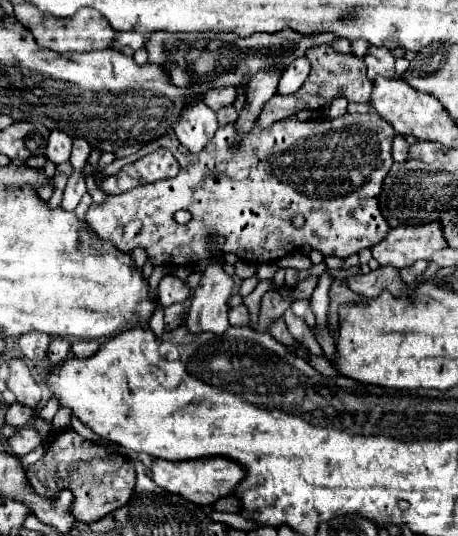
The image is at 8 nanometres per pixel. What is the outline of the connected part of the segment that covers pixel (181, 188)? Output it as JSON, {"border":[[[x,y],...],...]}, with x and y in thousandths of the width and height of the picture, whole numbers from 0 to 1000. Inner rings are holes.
{"border":[[[819,209],[666,228],[635,216],[587,239],[552,239],[535,254],[522,254],[509,235],[483,235],[461,265],[430,287],[395,284],[382,250],[356,254],[356,272],[378,284],[395,310],[391,325],[356,340],[334,340],[330,347],[303,347],[277,362],[234,366],[225,381],[194,384],[186,410],[216,444],[247,451],[269,470],[312,459],[325,481],[347,496],[408,496],[461,481],[474,470],[461,459],[461,440],[474,437],[496,444],[491,470],[509,470],[548,493],[600,489],[635,466],[648,470],[666,455],[705,470],[705,478],[758,481],[793,463],[814,463],[854,429],[828,392],[828,362],[858,310],[858,257],[858,235]],[[395,388],[413,392],[421,403],[408,418],[386,418],[378,410],[378,396]],[[648,399],[666,407],[657,425],[640,422]]]}

